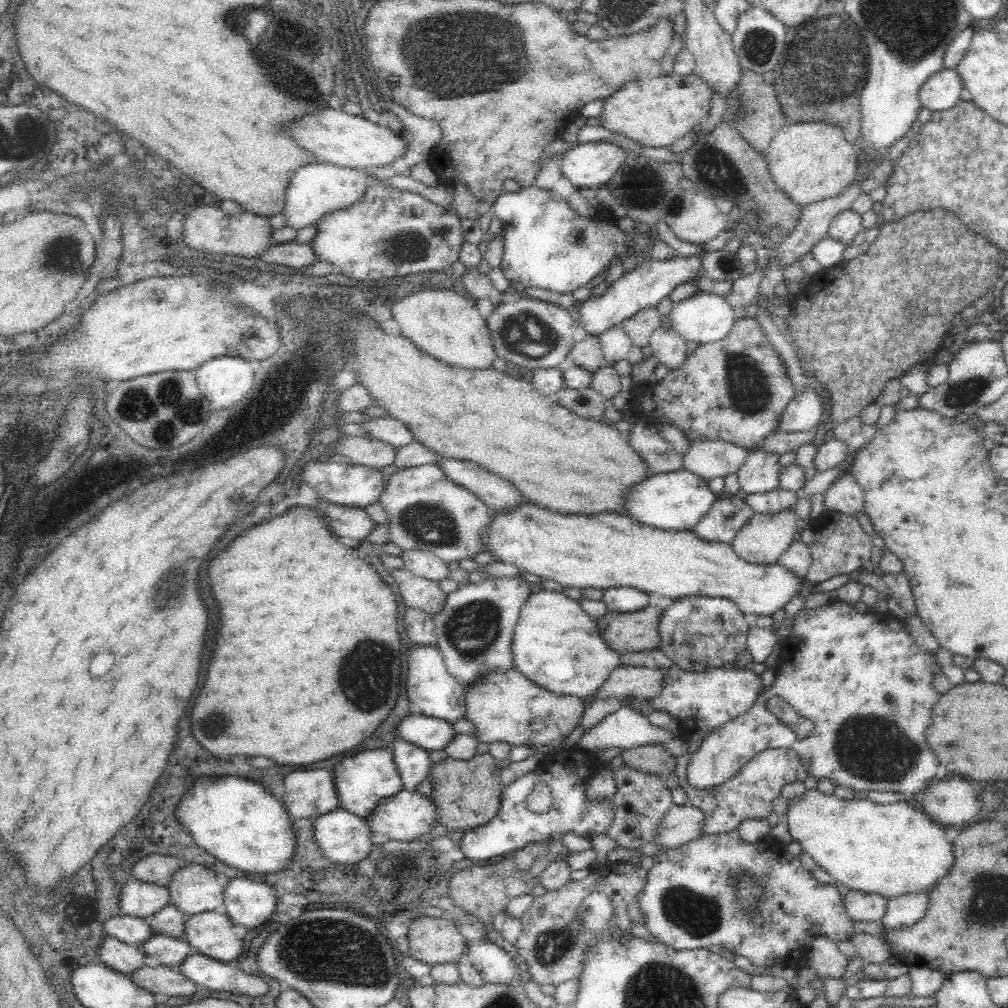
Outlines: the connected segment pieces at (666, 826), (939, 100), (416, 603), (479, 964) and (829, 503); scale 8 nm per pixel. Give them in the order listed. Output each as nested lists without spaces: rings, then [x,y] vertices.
[[[673,804],[658,822],[652,842],[658,846],[658,852],[682,846],[700,837],[702,822],[704,813],[694,805]]]
[[[942,69],[935,72],[918,92],[918,99],[924,108],[930,111],[942,111],[952,108],[960,98],[964,85],[956,69]]]
[[[404,567],[389,571],[398,585],[404,606],[420,609],[431,615],[442,608],[447,594],[442,592],[436,581],[414,576]]]
[[[466,939],[467,949],[464,955],[468,955],[470,962],[478,969],[478,973],[484,982],[496,984],[513,984],[514,972],[518,965],[512,961],[512,957],[496,944]]]
[[[850,472],[838,477],[824,492],[824,512],[836,511],[845,515],[862,512],[864,493]]]

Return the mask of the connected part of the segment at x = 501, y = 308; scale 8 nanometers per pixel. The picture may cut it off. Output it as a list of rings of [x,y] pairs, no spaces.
[[[524,295],[516,302],[496,304],[492,313],[484,319],[484,323],[486,323],[488,335],[492,339],[492,347],[494,347],[496,357],[507,361],[509,365],[513,365],[522,371],[533,371],[534,369],[556,368],[566,359],[574,344],[573,320],[574,316],[570,310],[552,304],[552,302],[544,302]]]

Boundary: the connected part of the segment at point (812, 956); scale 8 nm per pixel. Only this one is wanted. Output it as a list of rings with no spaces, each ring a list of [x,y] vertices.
[[[821,934],[812,938],[806,957],[810,968],[826,978],[844,978],[849,965],[847,957],[839,951],[838,943]]]

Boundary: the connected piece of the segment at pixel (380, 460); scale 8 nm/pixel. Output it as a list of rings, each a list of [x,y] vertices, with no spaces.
[[[344,435],[334,447],[332,453],[348,458],[348,464],[373,469],[392,464],[394,453],[397,452],[394,446],[378,439],[370,439],[368,436]]]

